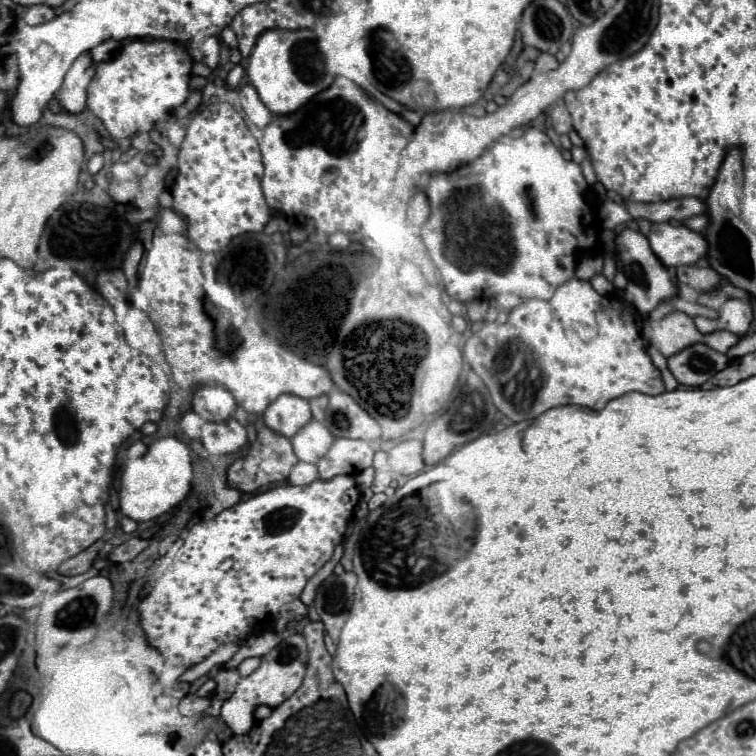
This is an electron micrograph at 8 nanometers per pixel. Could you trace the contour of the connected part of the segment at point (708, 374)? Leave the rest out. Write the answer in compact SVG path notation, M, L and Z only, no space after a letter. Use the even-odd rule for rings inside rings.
M695 343L677 355L667 359L671 373L681 385L701 387L707 383L717 371L723 371L729 365L729 357L713 351L705 343Z

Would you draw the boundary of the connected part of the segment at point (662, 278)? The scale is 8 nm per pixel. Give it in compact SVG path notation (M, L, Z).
M625 229L617 237L617 255L619 255L619 269L627 275L627 281L629 281L625 287L625 297L637 309L639 315L649 315L661 301L677 295L677 287L669 275L669 269L651 251L649 239L643 233Z

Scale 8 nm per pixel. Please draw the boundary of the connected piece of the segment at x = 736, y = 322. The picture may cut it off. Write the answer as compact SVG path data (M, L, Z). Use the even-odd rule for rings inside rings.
M727 299L721 309L717 319L709 317L695 317L695 327L701 333L713 333L713 331L731 331L739 337L743 337L749 329L749 323L753 319L753 311L747 301L741 299Z

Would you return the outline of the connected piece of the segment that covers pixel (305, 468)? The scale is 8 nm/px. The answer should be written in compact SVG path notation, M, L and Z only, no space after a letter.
M297 463L289 475L291 485L309 485L319 477L319 471L311 463Z

